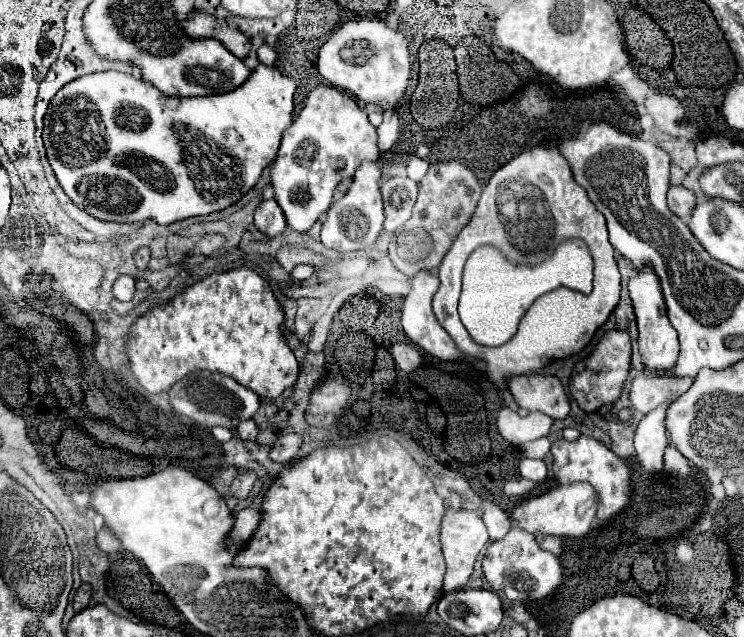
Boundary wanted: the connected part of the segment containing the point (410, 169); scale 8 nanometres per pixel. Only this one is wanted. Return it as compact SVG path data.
M412 156L407 164L407 173L409 178L417 181L424 176L429 169L429 161Z

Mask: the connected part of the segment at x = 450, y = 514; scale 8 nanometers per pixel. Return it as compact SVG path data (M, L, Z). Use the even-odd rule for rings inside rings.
M446 509L446 515L444 515L444 521L442 521L440 541L442 541L444 559L448 563L446 577L444 577L444 591L454 593L454 591L462 589L466 585L468 577L472 575L474 561L476 561L478 553L482 551L484 543L488 541L488 533L486 533L486 527L484 527L482 519L476 513L470 513L470 511L450 511L450 509Z

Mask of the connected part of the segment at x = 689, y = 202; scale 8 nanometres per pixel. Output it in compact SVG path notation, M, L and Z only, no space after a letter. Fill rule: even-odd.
M680 185L668 187L668 207L676 217L686 221L690 217L690 211L694 209L694 205L696 205L696 201L694 201L692 191L688 191L686 187L680 187Z

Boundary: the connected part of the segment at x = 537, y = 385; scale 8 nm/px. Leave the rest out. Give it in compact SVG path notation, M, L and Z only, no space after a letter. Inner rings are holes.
M512 375L508 377L508 391L518 407L546 413L552 419L564 419L570 411L568 395L554 375Z

